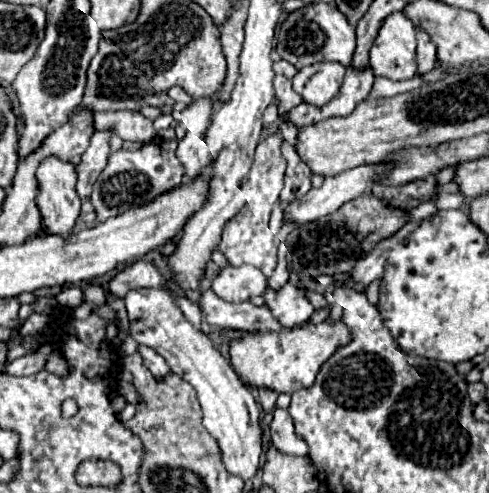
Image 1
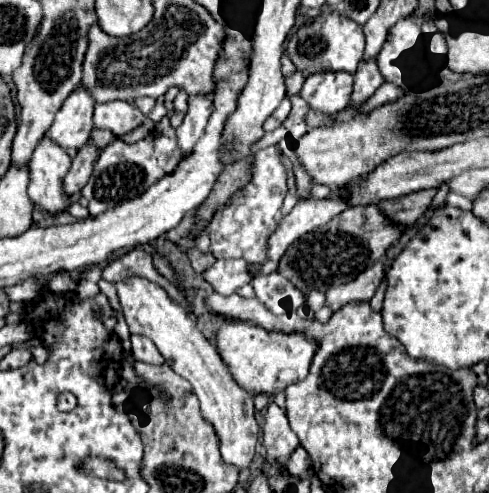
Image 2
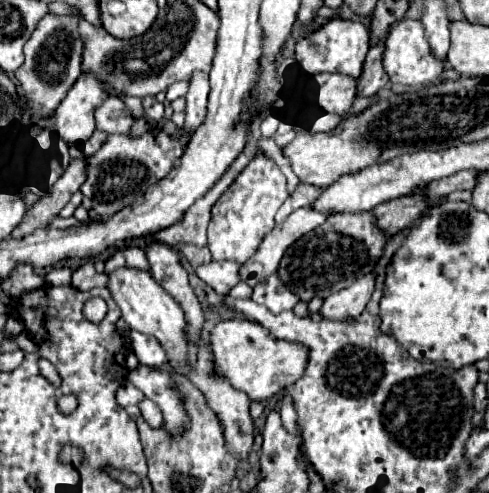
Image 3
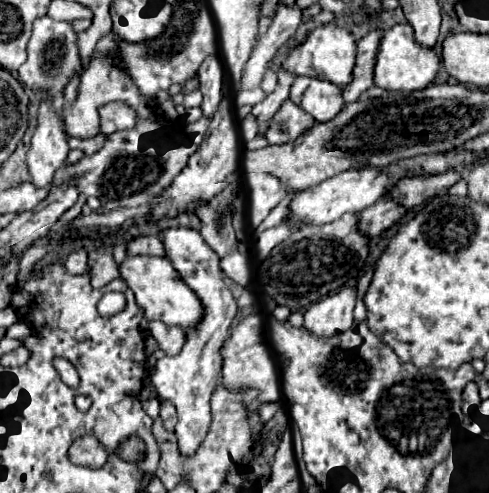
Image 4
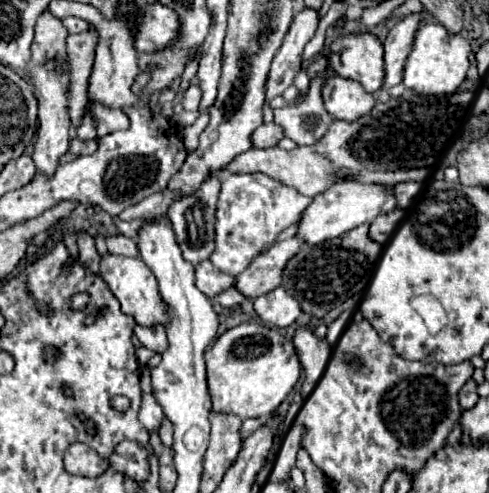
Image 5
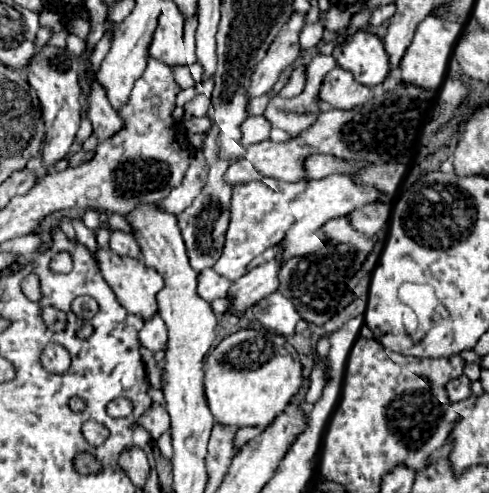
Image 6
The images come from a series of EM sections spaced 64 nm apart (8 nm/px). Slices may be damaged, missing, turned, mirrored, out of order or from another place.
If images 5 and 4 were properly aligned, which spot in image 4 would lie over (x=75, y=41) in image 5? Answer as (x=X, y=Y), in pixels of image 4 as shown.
(x=74, y=39)

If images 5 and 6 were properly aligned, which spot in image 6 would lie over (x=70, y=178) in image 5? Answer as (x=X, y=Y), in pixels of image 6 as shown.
(x=75, y=184)

